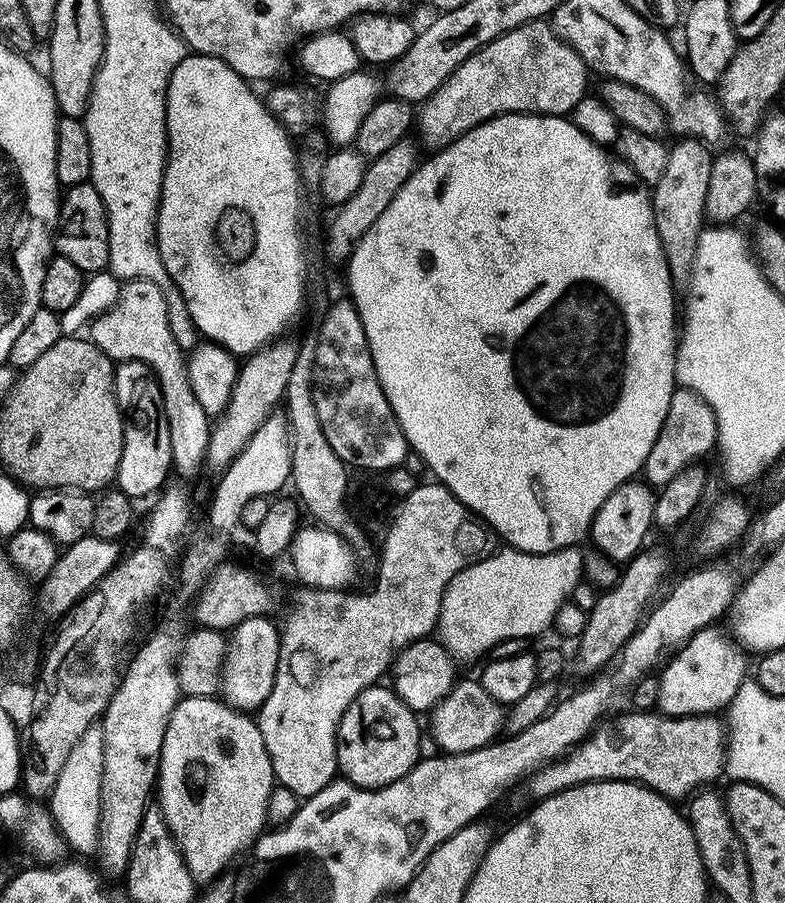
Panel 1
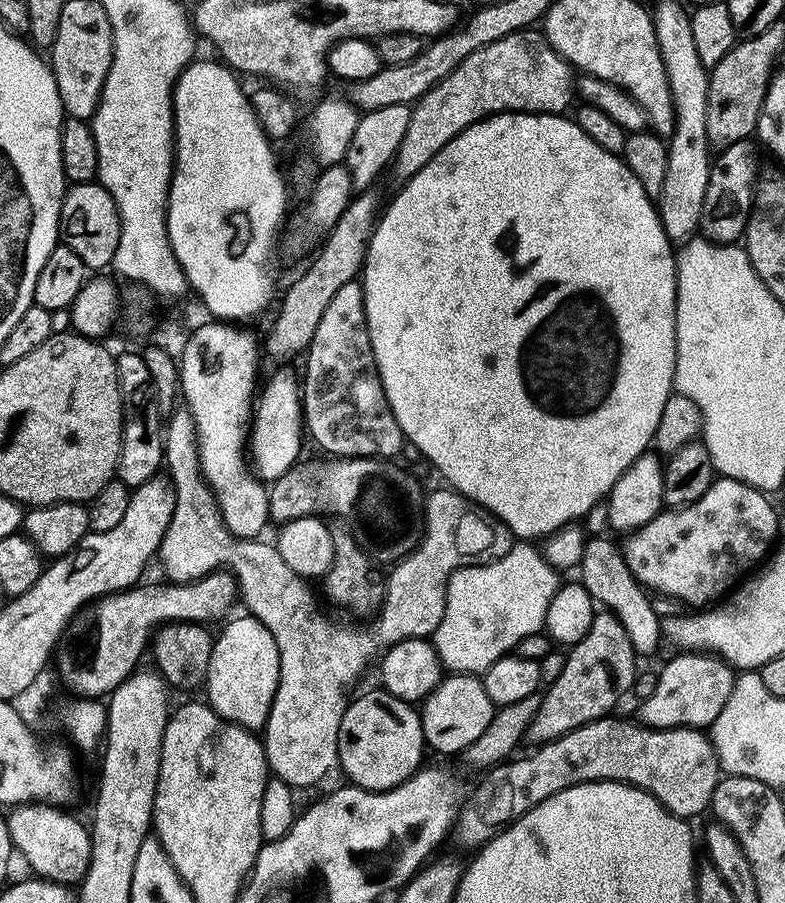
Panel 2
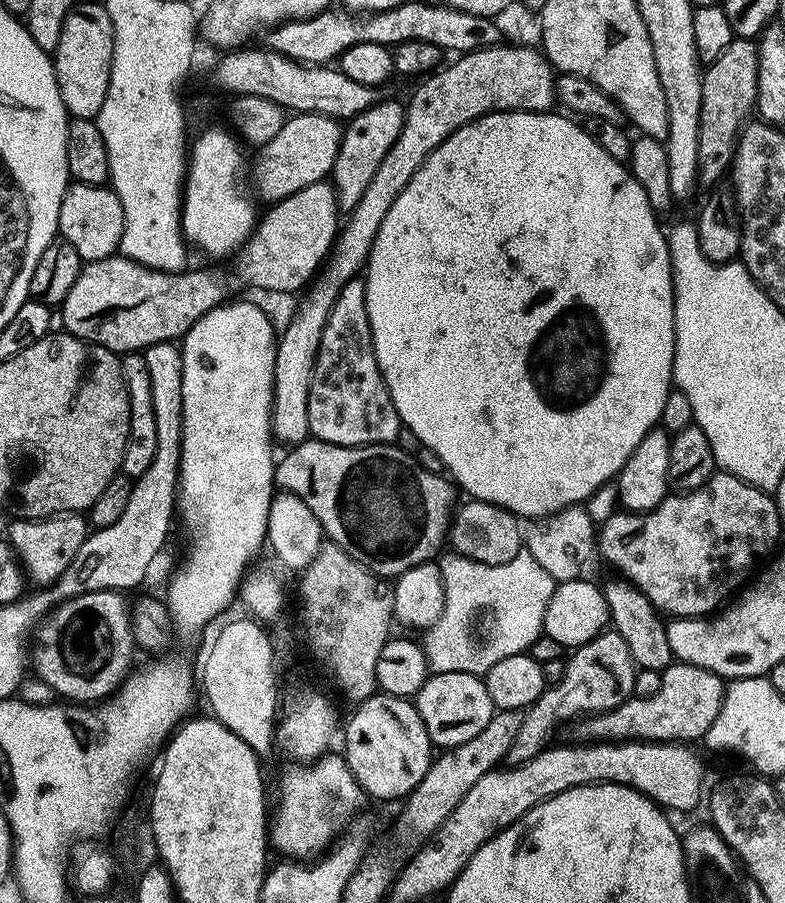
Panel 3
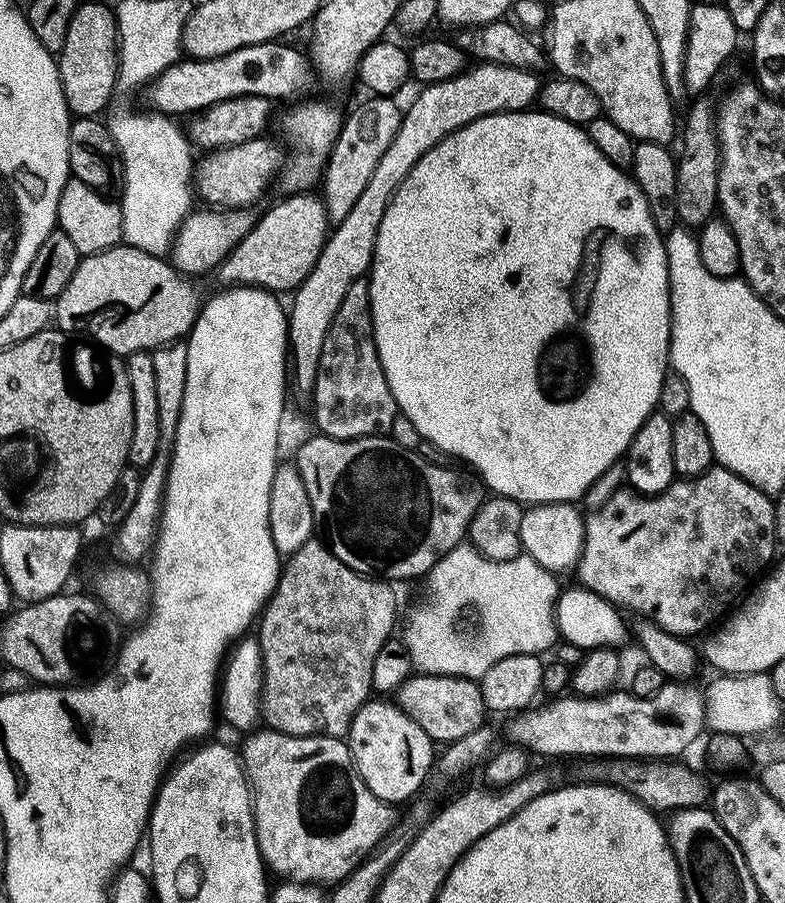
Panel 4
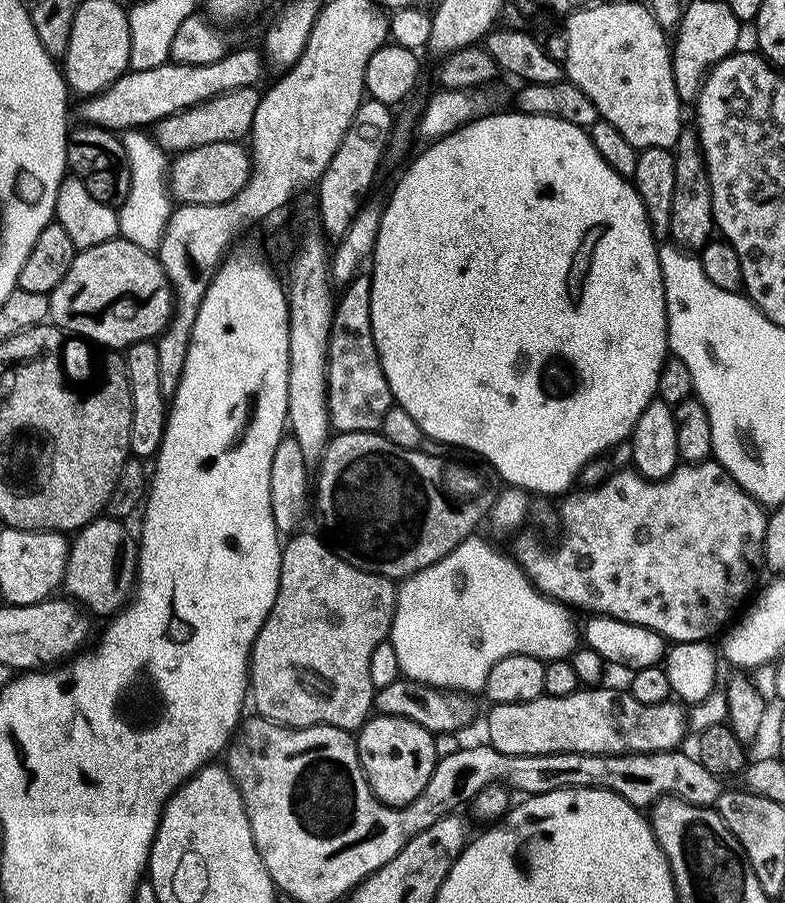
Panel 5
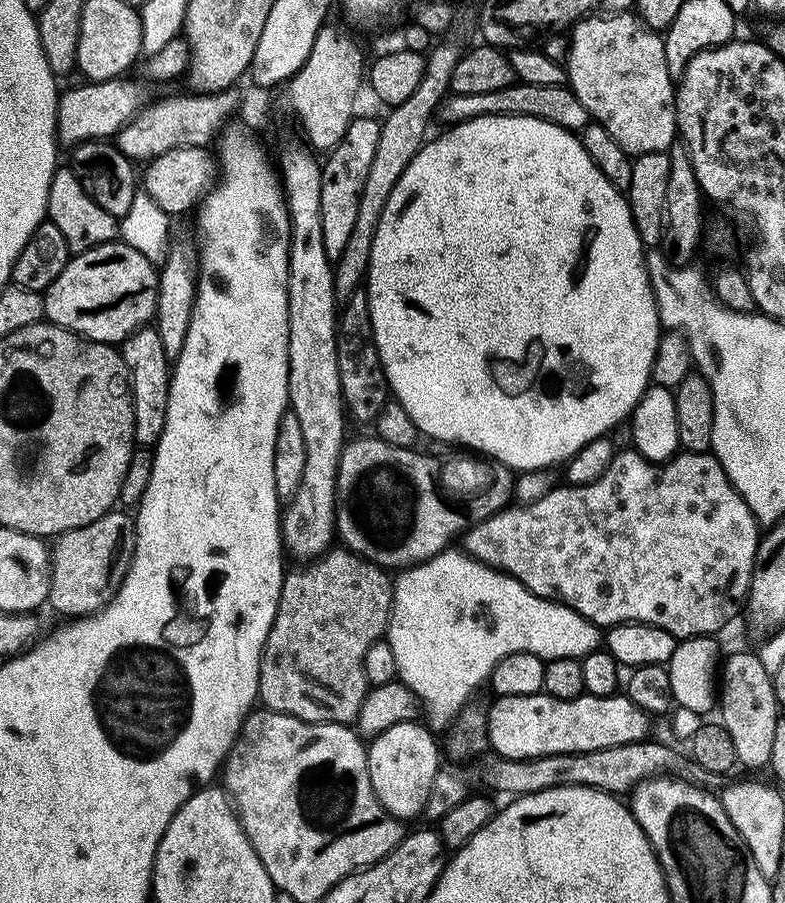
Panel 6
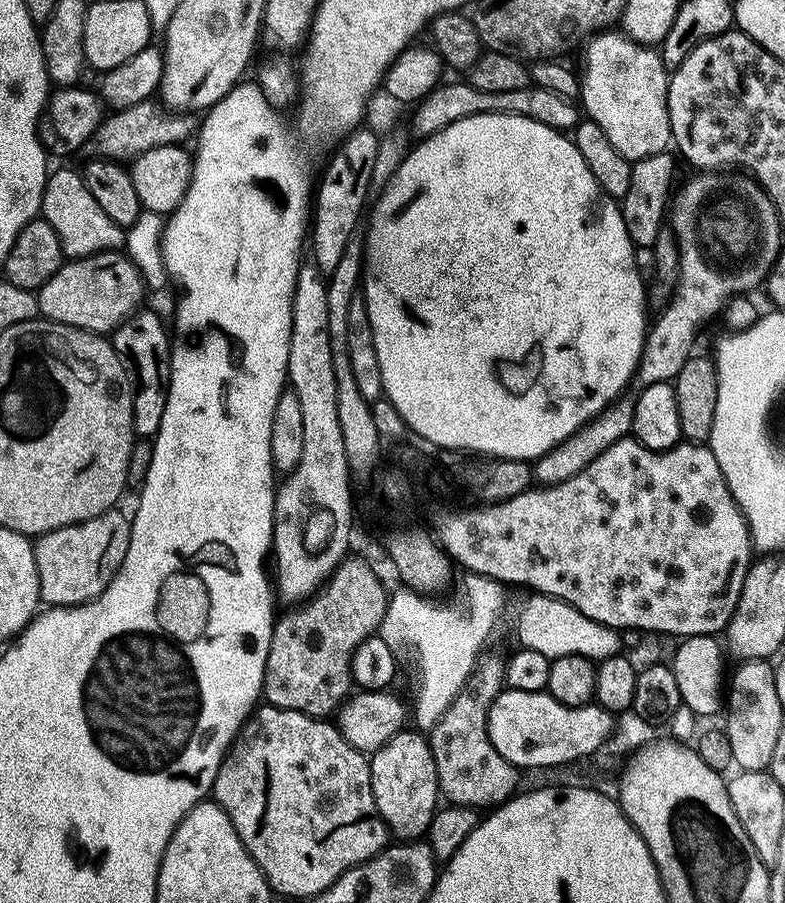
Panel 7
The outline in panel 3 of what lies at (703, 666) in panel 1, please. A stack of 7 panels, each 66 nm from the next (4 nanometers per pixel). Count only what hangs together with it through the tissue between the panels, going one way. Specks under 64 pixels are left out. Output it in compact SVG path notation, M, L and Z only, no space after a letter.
M673 662L660 673L662 686L648 700L629 698L617 708L581 719L579 739L584 742L619 742L621 740L654 740L662 744L703 741L710 730L726 687L721 677L693 664Z

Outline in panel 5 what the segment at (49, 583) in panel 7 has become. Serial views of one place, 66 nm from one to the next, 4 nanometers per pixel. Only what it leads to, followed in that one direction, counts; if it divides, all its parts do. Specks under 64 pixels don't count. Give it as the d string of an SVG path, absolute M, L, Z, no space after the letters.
M97 518L71 537L63 591L93 617L111 618L128 603L136 583L138 544L122 520Z

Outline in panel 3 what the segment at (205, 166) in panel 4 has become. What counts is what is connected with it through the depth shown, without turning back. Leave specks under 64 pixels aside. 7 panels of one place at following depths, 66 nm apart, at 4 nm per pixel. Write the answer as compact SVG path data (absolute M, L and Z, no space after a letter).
M301 112L287 117L275 138L270 138L263 148L255 153L256 161L251 161L252 184L256 187L255 195L267 202L275 202L325 179L331 173L342 128L330 116L317 112Z

